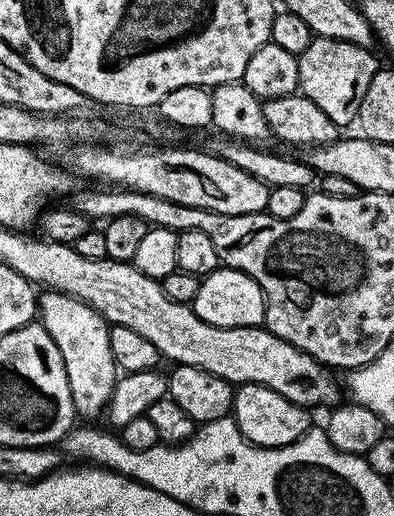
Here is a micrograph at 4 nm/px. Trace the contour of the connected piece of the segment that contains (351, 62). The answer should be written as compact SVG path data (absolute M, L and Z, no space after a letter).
M317 36L298 57L299 91L310 98L314 106L319 106L322 114L326 114L326 118L330 118L337 129L344 130L351 120L353 123L360 115L362 98L366 98L366 89L378 70L374 53L375 51L354 46L350 42Z

